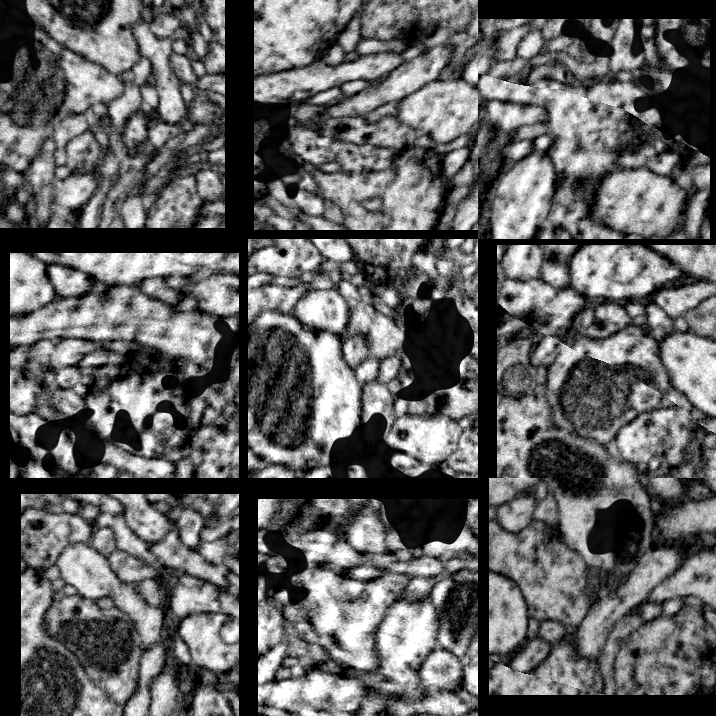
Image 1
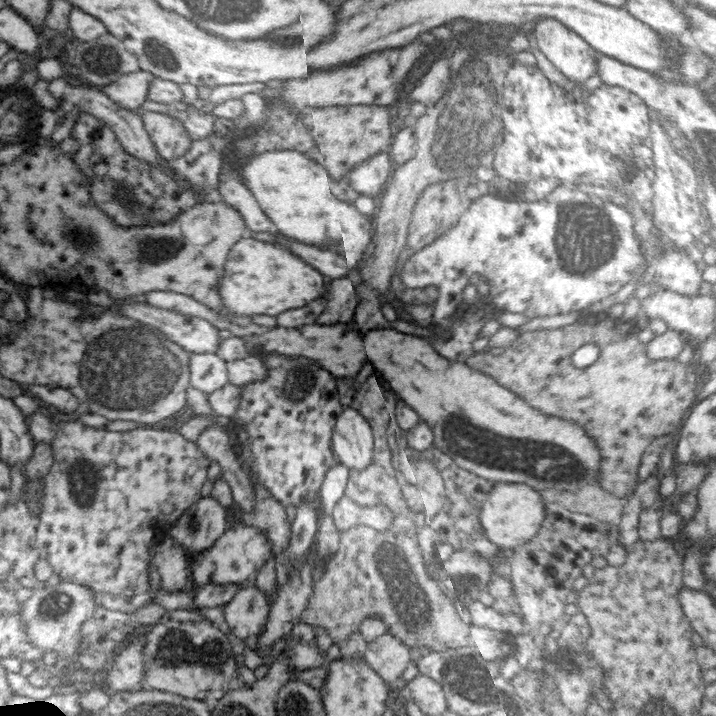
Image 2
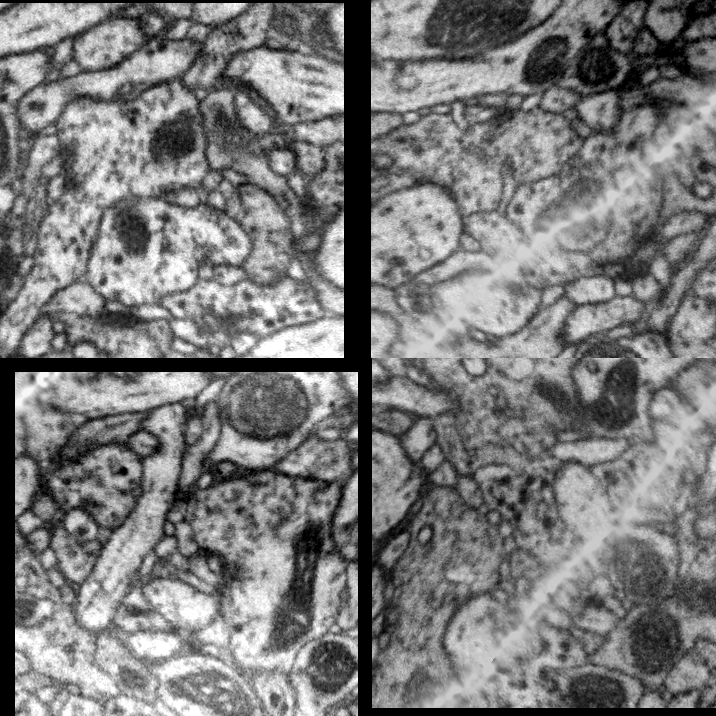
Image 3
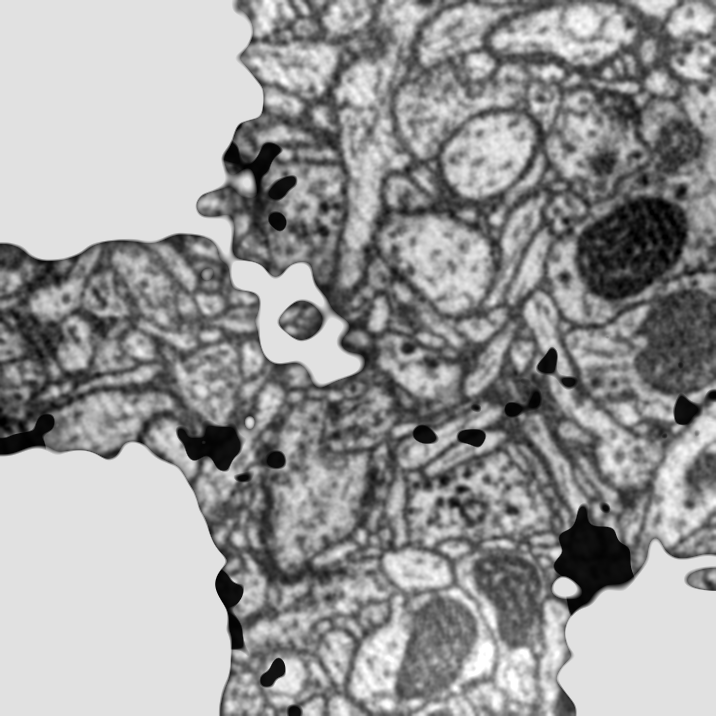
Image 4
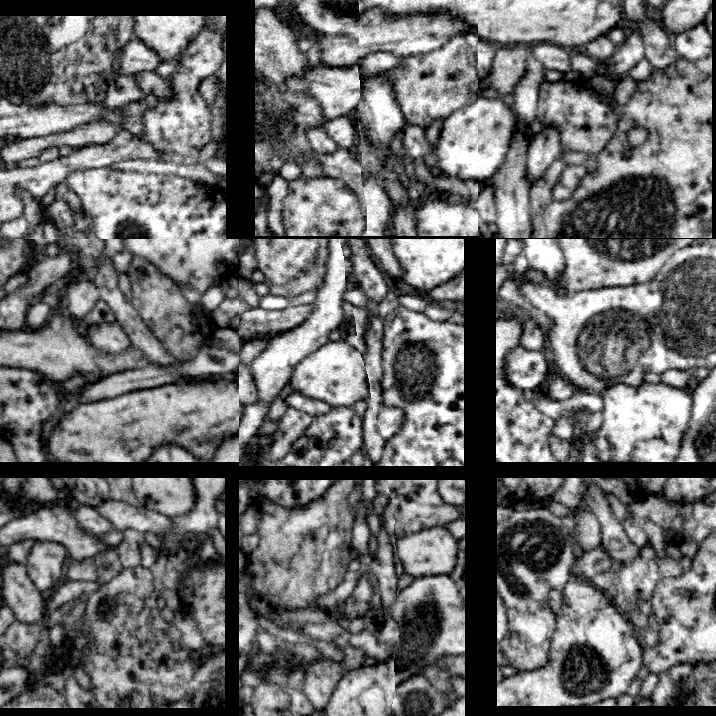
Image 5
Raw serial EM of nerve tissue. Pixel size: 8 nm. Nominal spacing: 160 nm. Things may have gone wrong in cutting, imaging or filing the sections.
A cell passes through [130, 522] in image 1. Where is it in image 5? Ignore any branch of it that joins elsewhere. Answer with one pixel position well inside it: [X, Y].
[46, 562]

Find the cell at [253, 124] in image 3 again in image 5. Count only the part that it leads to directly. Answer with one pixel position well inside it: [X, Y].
[335, 51]

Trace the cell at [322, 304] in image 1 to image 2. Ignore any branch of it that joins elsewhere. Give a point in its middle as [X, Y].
[236, 556]

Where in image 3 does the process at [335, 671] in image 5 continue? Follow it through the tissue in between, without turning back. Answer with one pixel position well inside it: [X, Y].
[689, 674]

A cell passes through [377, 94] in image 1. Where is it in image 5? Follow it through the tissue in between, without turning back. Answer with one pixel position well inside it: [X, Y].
[429, 367]

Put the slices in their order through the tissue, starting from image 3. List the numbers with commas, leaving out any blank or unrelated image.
3, 2, 5, 4, 1

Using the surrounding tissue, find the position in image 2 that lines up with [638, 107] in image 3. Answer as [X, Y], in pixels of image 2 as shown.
[65, 101]

